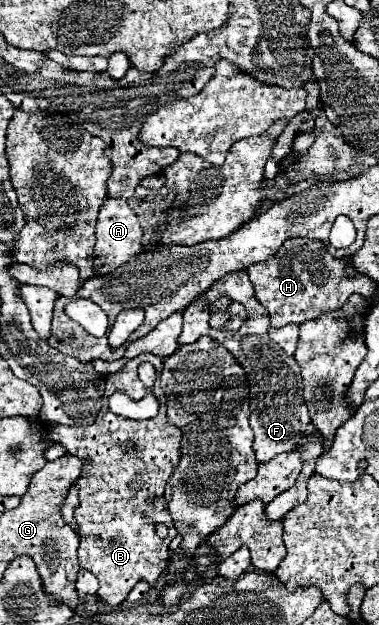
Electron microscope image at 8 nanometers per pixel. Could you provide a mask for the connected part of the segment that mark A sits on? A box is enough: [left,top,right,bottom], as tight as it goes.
[95,198,143,274]

